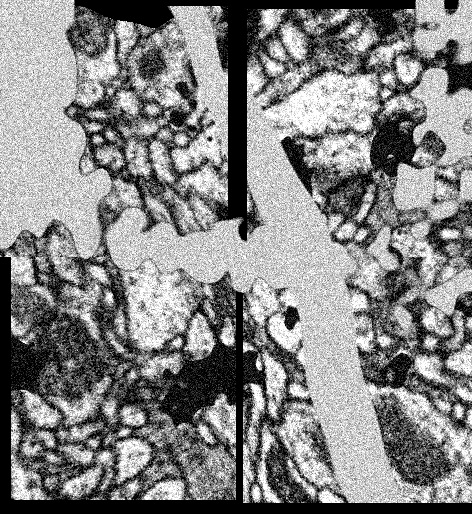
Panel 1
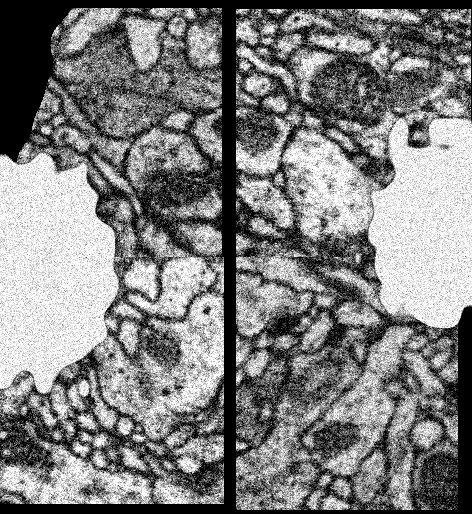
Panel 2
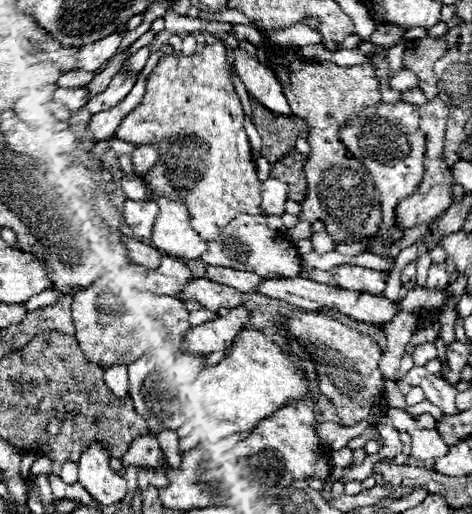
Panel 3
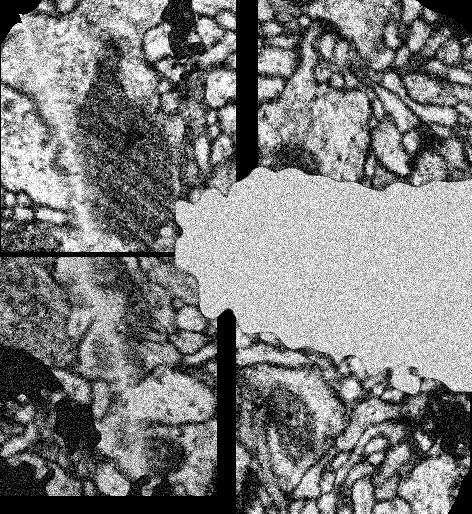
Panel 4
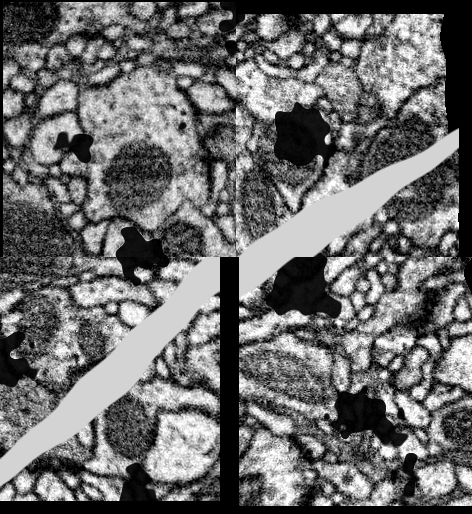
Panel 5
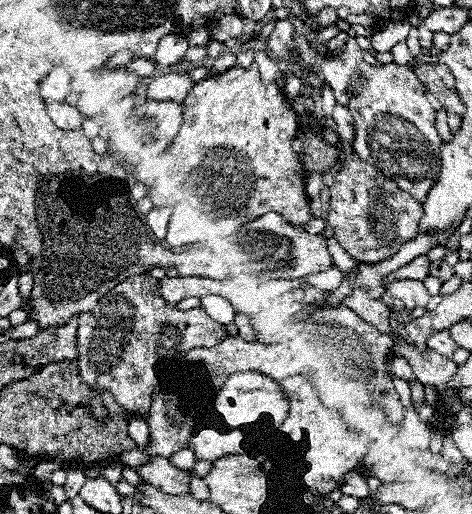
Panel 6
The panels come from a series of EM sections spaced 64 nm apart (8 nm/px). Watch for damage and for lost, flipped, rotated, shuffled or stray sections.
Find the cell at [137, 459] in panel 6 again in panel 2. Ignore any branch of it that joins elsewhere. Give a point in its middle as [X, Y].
[245, 136]

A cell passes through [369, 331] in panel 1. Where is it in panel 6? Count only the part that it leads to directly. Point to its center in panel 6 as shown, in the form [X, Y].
[158, 219]

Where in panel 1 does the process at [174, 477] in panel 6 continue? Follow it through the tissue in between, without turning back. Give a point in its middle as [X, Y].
[132, 417]

